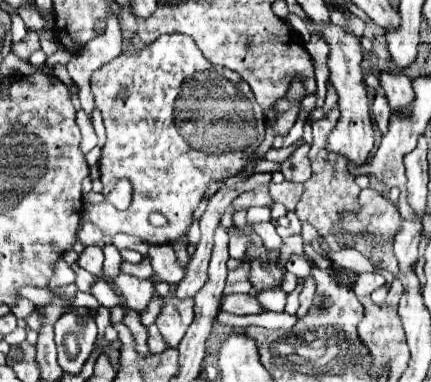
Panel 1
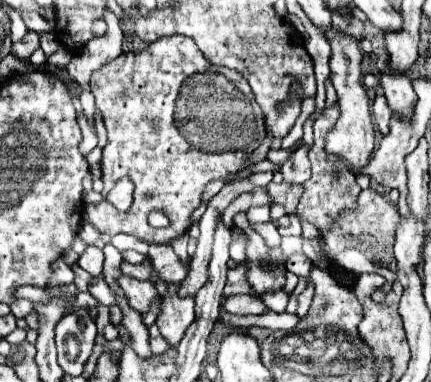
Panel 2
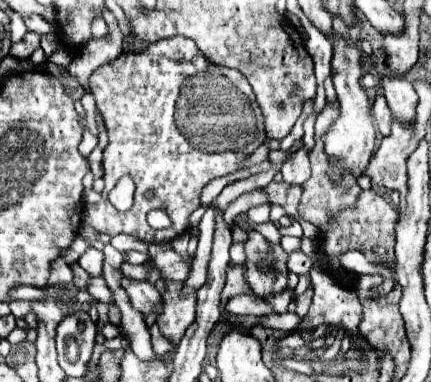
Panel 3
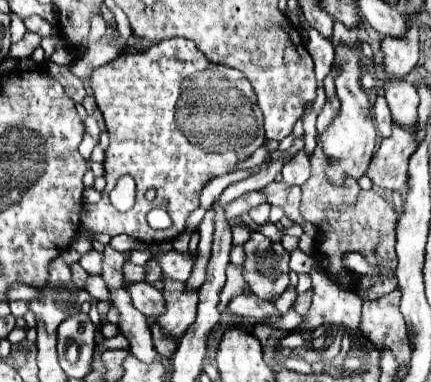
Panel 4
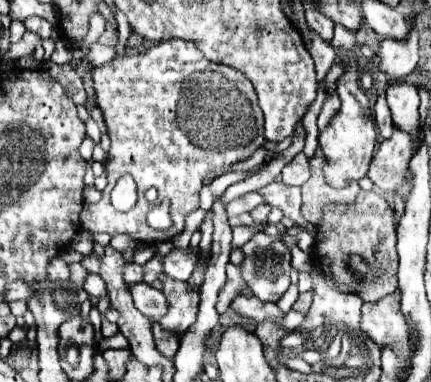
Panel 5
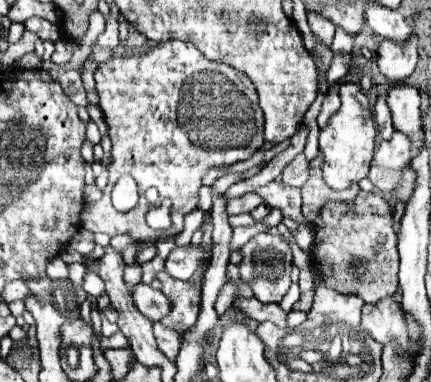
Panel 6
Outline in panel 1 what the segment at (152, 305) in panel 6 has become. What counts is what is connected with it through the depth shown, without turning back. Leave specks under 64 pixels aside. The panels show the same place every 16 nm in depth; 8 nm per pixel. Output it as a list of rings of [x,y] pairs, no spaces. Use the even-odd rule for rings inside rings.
[[[128,274],[116,276],[114,288],[122,294],[126,304],[138,312],[144,312],[148,308],[148,302],[156,296],[156,290],[152,288],[150,280],[140,280]]]

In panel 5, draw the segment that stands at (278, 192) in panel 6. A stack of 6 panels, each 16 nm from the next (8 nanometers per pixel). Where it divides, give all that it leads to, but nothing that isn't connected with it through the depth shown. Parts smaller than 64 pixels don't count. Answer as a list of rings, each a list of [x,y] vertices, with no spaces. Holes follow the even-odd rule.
[[[270,182],[268,186],[260,188],[258,194],[264,196],[266,204],[276,206],[284,212],[286,218],[292,218],[294,222],[304,222],[300,214],[300,188],[286,186],[284,182]]]

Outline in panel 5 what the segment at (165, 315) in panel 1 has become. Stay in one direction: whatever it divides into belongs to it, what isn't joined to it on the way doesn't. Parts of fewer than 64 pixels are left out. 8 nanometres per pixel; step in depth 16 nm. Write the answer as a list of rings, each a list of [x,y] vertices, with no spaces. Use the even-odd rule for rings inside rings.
[[[160,274],[162,292],[168,296],[170,308],[168,314],[160,320],[160,324],[168,330],[188,330],[196,322],[198,302],[200,302],[200,286],[190,286],[188,282],[168,278],[168,274]]]

